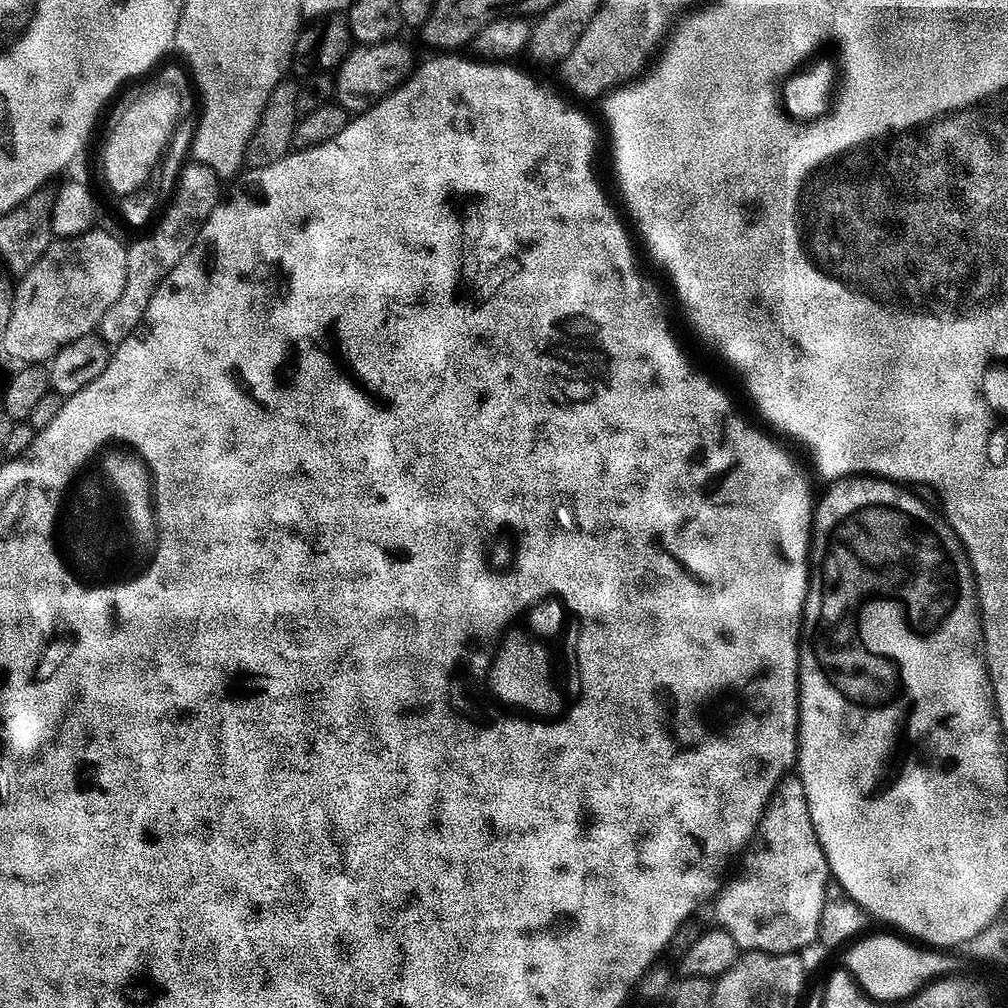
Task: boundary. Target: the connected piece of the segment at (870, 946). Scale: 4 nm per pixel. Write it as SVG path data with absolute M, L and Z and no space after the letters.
M900 934L892 935L896 936L865 935L857 939L844 956L843 967L852 973L857 984L874 1000L880 996L896 996L900 1001L907 1000L912 996L912 988L916 988L920 980L928 980L932 972L944 972L944 968L952 964L952 954L947 951L921 946Z

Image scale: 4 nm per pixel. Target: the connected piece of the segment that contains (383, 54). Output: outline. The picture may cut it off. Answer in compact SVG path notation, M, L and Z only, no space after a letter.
M393 38L391 40L383 40L377 44L356 44L352 51L349 52L340 67L335 69L334 79L336 81L335 99L350 114L359 114L365 112L367 108L371 108L377 100L383 100L389 92L399 88L414 71L414 63L412 64L412 52L403 44L403 39Z

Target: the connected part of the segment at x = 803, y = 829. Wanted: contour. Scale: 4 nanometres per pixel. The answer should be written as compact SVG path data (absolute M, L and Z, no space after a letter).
M789 774L780 779L743 860L740 873L721 887L714 900L715 923L734 938L737 949L796 954L807 944L815 945L830 869L810 822L806 790L799 775Z

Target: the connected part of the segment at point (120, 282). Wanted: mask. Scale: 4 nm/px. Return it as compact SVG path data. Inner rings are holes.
M99 230L53 239L51 246L19 277L12 298L10 322L2 337L4 352L21 365L44 364L74 338L93 335L102 314L126 286L125 241Z

